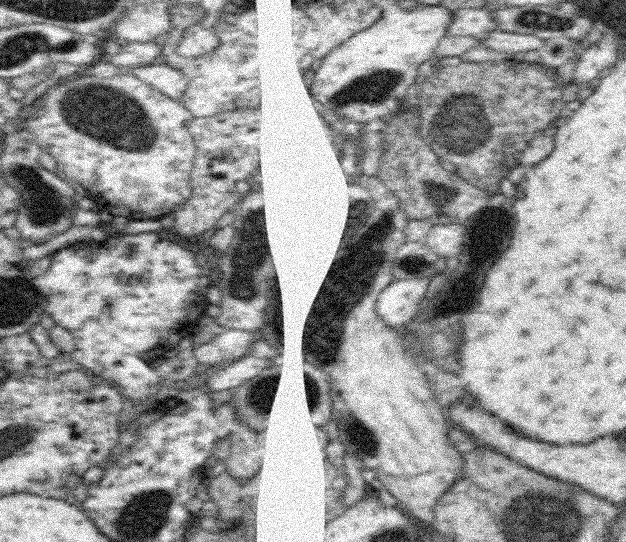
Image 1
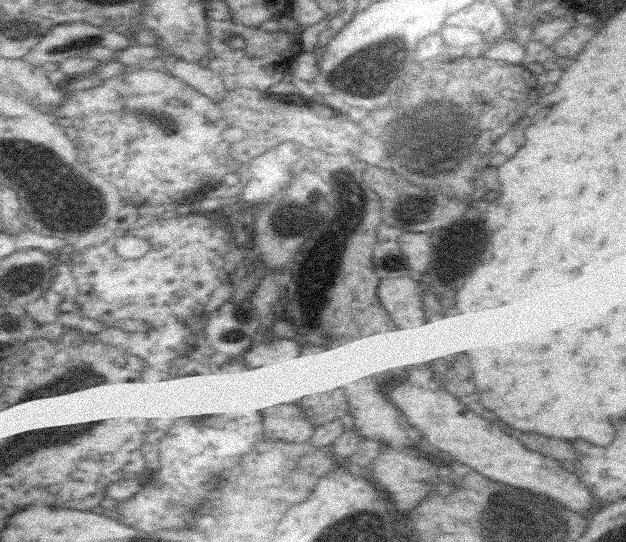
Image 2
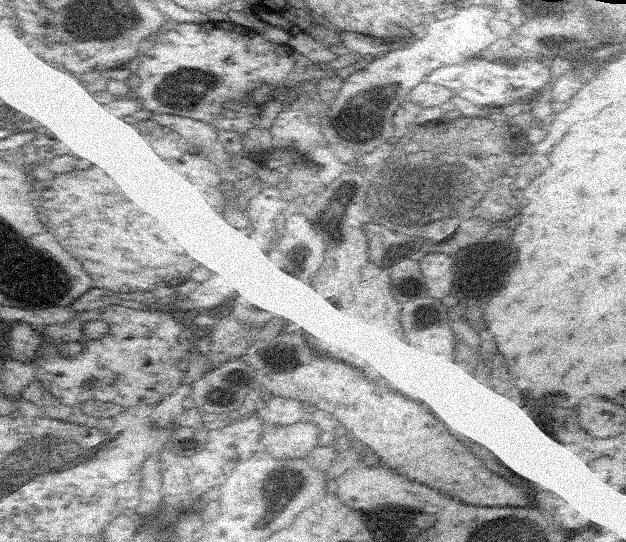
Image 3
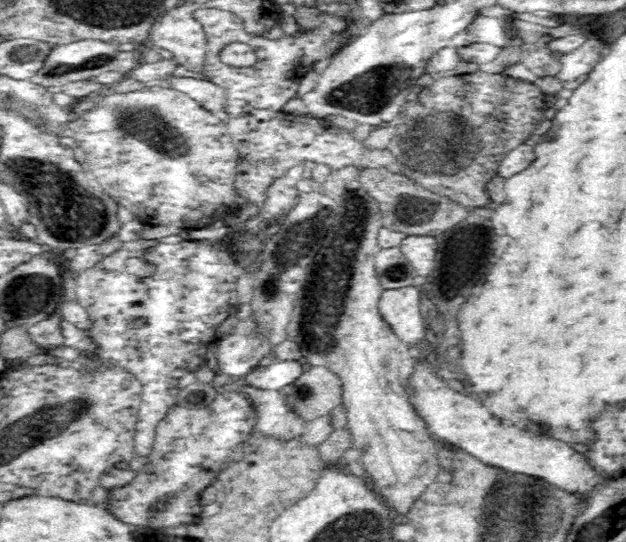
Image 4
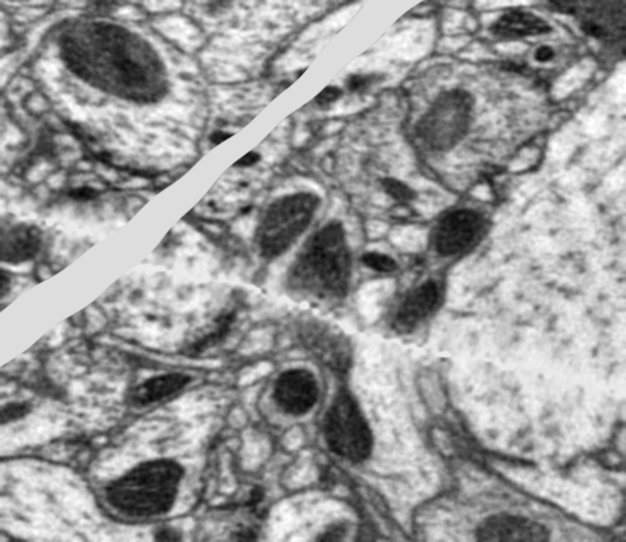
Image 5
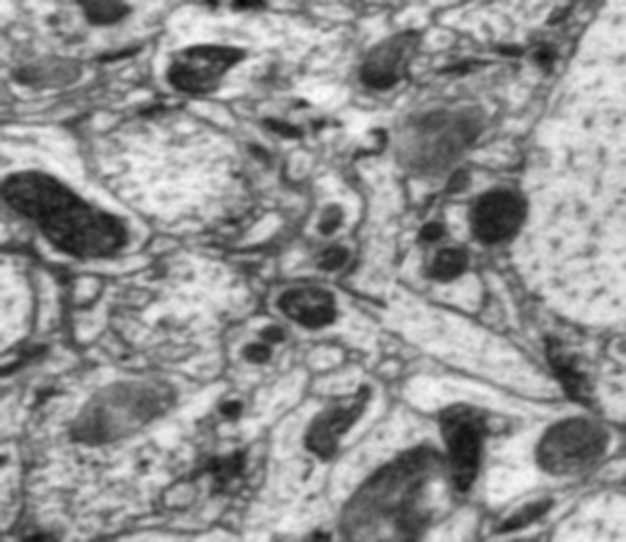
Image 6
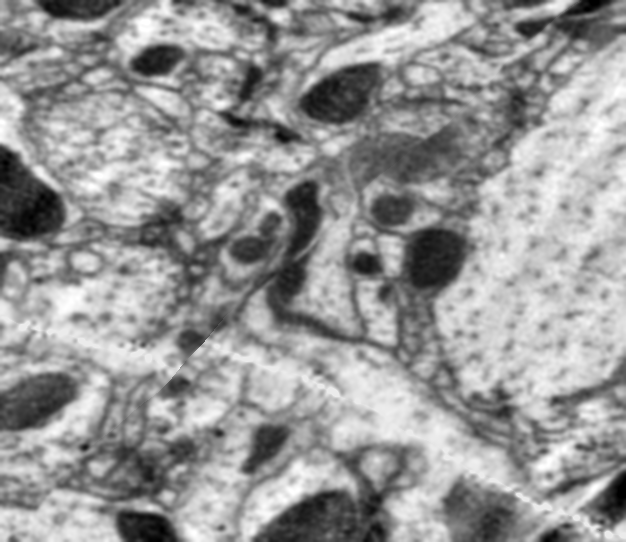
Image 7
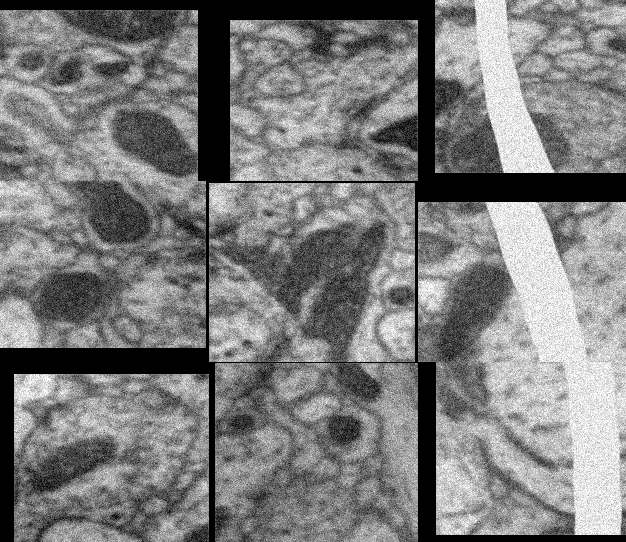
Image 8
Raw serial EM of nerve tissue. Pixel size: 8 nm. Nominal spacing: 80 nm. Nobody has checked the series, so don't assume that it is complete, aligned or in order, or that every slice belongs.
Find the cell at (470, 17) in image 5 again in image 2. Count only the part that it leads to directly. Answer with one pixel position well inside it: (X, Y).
(487, 18)

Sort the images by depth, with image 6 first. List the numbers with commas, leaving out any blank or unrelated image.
6, 3, 7, 2, 4, 8, 1, 5

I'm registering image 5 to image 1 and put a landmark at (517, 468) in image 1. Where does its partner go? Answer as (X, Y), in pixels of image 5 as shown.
(490, 478)

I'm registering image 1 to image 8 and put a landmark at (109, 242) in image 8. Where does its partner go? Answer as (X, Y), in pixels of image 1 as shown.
(30, 233)

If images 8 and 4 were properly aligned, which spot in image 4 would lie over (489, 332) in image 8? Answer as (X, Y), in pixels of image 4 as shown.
(481, 285)

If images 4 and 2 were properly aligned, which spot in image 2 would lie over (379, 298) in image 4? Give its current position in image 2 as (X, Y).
(376, 286)

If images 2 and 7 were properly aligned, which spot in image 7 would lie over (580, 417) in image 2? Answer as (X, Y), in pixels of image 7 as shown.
(537, 400)

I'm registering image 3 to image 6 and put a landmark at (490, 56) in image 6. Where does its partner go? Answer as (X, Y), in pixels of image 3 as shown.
(472, 115)

